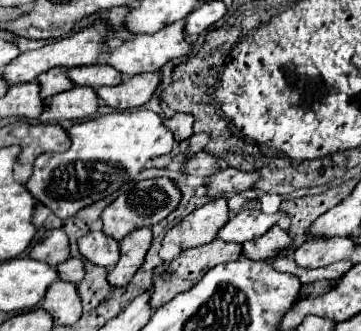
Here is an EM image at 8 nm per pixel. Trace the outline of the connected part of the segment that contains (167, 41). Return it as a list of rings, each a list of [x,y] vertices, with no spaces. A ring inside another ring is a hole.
[[[185,19],[171,23],[169,27],[163,27],[157,33],[151,35],[137,35],[131,41],[123,43],[121,47],[113,49],[109,55],[109,65],[113,65],[117,71],[121,71],[127,77],[133,77],[137,73],[145,73],[145,71],[159,71],[167,61],[177,59],[177,57],[187,57],[191,55],[193,43],[187,41],[185,35]]]

